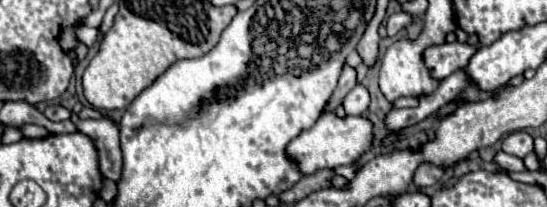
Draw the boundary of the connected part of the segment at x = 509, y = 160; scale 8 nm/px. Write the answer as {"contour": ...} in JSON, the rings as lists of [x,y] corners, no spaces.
{"contour":[[[502,149],[496,151],[494,163],[498,163],[498,165],[500,165],[502,169],[506,169],[506,171],[524,171],[524,161],[518,159],[518,157],[514,157],[514,155],[504,153]]]}

